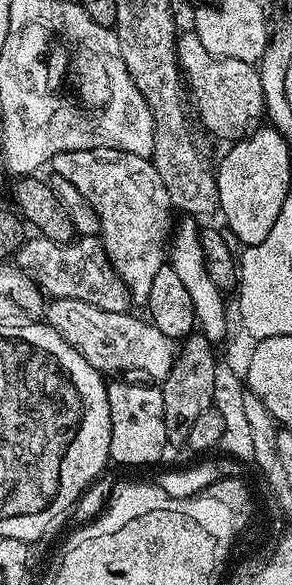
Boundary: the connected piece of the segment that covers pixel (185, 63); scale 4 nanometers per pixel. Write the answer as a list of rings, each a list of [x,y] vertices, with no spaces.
[[[195,32],[181,33],[177,37],[176,61],[187,89],[188,86],[192,89],[200,122],[214,137],[239,140],[265,117],[262,80],[259,69],[253,63],[219,58],[206,52],[206,48],[202,48],[202,40],[198,40]]]

